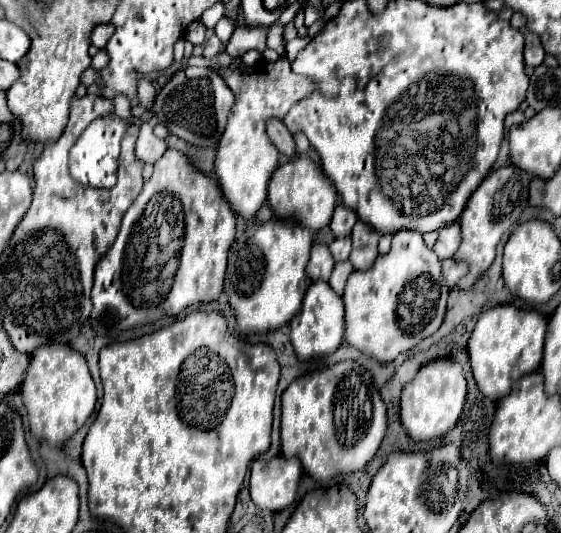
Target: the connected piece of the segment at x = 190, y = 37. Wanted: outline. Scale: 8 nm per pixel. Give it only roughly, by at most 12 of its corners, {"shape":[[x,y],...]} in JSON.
{"shape":[[200,21],[188,25],[186,41],[200,45],[206,29]]}

